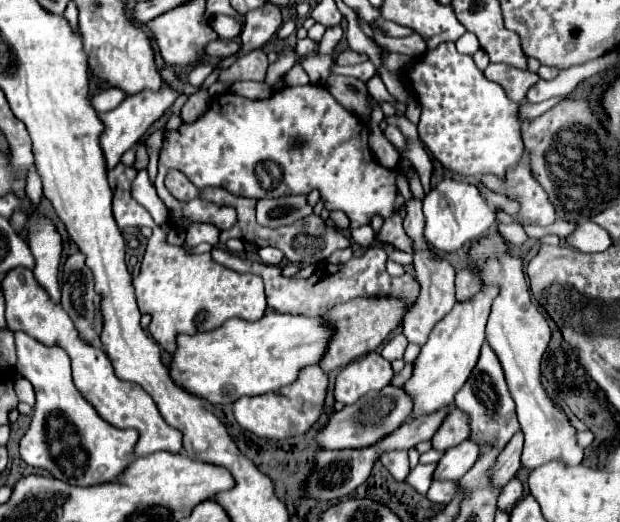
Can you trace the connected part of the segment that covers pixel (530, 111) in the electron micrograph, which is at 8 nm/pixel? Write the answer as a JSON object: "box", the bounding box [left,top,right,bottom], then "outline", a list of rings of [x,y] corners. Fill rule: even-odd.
{"box":[519,97,561,123],"outline":[[[559,97],[559,99],[549,99],[549,101],[545,101],[545,103],[537,103],[537,105],[533,105],[533,103],[523,103],[521,109],[519,109],[519,113],[523,113],[525,123],[529,123],[533,117],[537,117],[537,115],[549,111],[549,109],[551,109],[553,105],[557,105],[559,101],[561,101],[561,97]]]}

